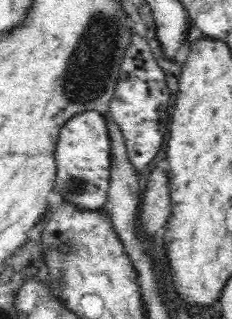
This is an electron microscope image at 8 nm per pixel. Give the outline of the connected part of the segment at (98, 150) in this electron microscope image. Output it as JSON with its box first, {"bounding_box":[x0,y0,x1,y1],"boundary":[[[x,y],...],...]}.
{"bounding_box":[54,112,111,210],"boundary":[[[103,112],[78,113],[62,126],[56,147],[57,177],[54,190],[64,200],[87,210],[102,209],[111,177],[111,138]]]}

